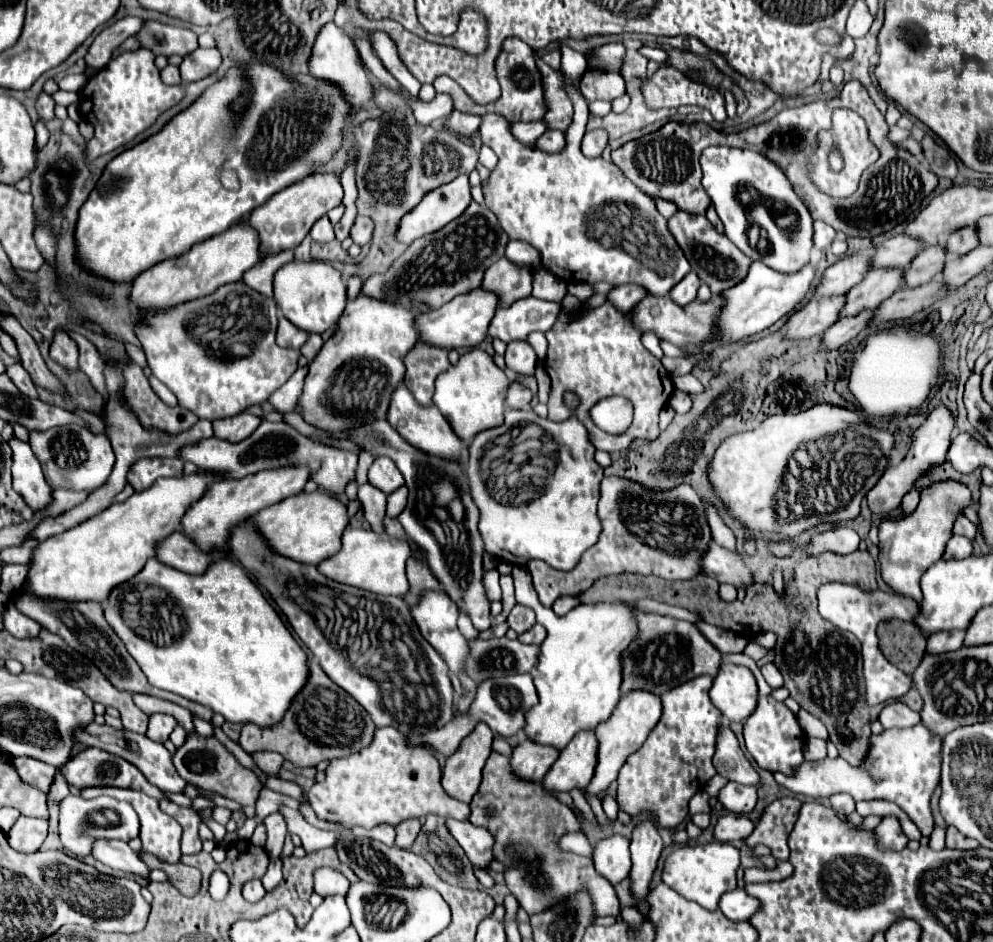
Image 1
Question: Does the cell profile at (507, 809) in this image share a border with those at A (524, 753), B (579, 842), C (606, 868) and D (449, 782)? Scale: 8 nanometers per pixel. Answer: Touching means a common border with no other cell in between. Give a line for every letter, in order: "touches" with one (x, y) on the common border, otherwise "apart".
A: touches (519, 777)
B: touches (568, 850)
C: touches (599, 873)
D: touches (481, 775)

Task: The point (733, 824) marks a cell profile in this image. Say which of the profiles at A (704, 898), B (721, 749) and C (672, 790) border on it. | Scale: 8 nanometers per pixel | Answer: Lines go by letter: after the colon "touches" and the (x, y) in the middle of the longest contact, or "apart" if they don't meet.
A: touches (723, 842)
B: apart
C: apart

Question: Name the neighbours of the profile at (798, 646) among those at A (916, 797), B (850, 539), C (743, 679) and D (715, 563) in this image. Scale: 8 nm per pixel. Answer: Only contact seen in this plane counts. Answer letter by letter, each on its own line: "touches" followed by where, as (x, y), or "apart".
A: touches (862, 760)
B: touches (834, 553)
C: apart
D: touches (710, 577)

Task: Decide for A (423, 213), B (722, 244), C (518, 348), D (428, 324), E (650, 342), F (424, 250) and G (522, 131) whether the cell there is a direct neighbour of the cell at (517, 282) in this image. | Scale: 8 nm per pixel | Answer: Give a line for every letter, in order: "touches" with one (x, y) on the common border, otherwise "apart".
A: apart
B: apart
C: apart
D: touches (492, 293)
E: apart
F: touches (486, 269)
G: apart

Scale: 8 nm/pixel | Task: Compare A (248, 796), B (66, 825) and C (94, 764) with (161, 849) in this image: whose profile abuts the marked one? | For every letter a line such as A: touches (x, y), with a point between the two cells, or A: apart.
A: apart
B: touches (121, 800)
C: touches (123, 787)

